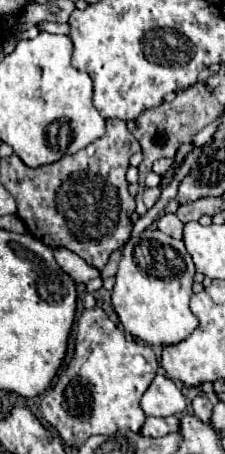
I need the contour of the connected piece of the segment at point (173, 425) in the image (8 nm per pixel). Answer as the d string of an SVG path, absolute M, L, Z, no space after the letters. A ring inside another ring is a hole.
M170 416L170 418L146 418L140 434L148 436L148 438L160 438L166 436L170 432L178 430L178 418Z

